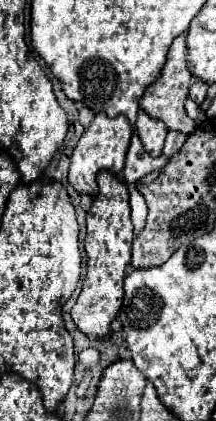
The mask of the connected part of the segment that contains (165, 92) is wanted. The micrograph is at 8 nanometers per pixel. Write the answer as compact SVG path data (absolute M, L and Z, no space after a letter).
M178 36L174 38L172 46L170 46L170 52L168 52L168 58L166 58L166 64L160 72L160 76L156 78L156 82L152 82L146 90L144 90L144 96L140 98L140 108L156 118L156 120L162 120L170 130L178 130L178 132L184 132L184 134L190 134L194 128L196 128L196 122L192 118L188 118L186 110L184 110L184 102L188 98L188 88L190 88L190 78L192 74L188 72L186 65L187 54L186 36Z

